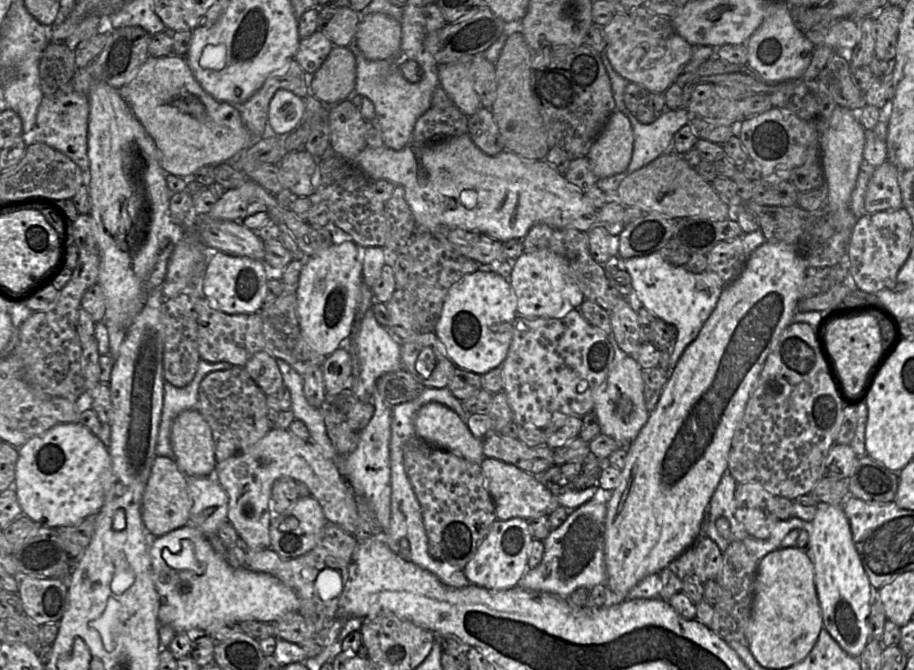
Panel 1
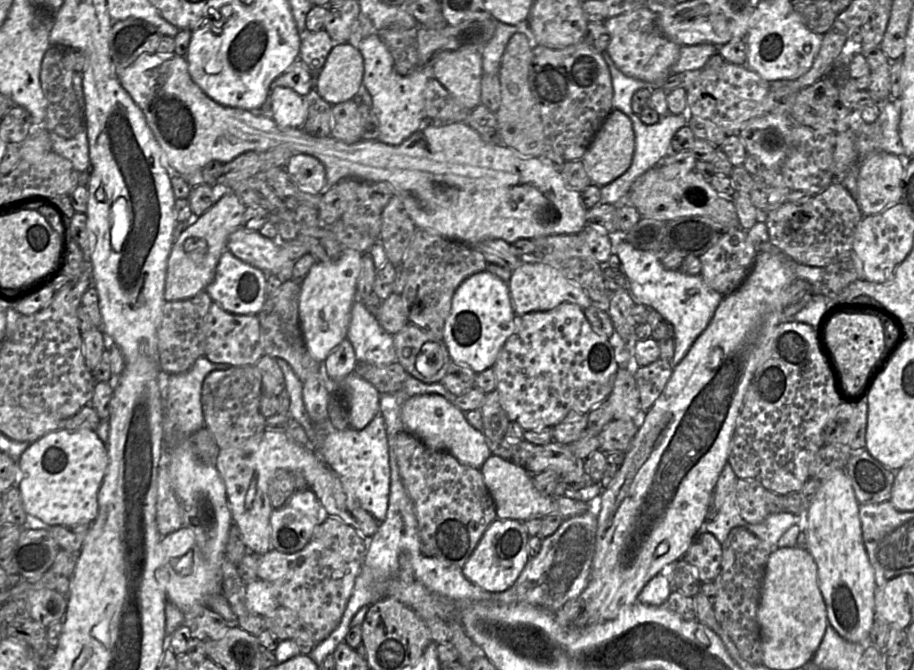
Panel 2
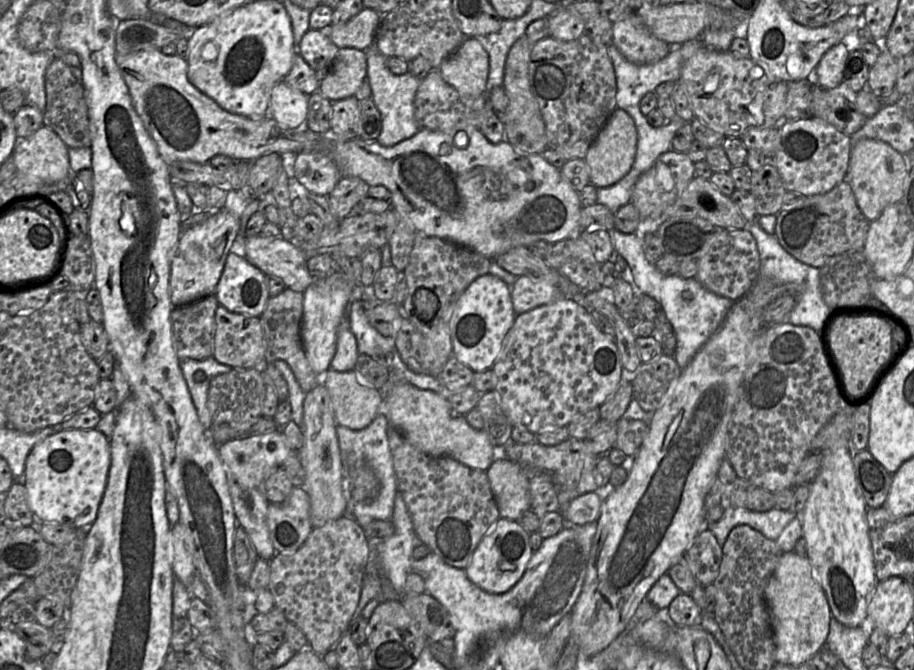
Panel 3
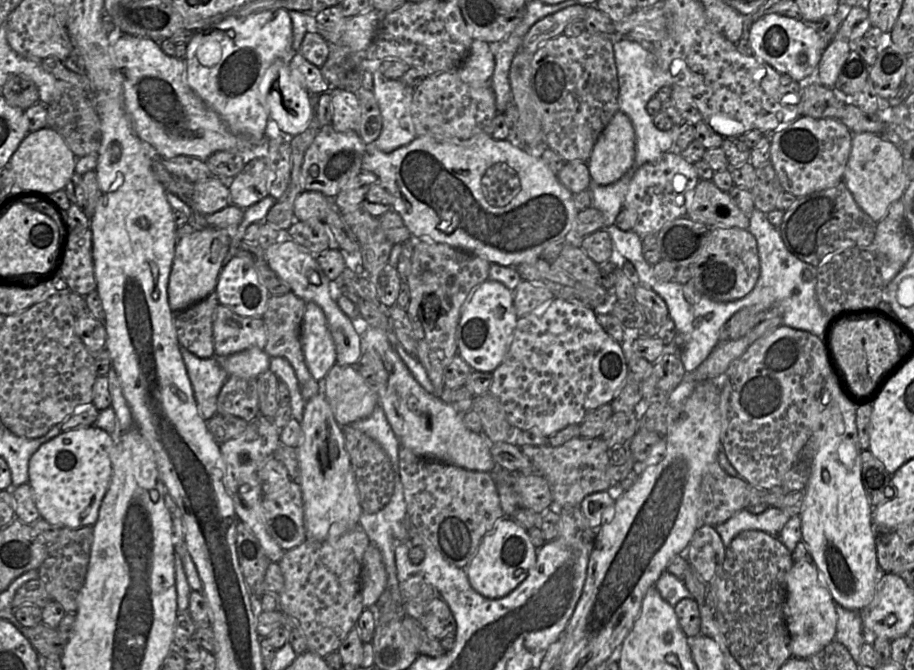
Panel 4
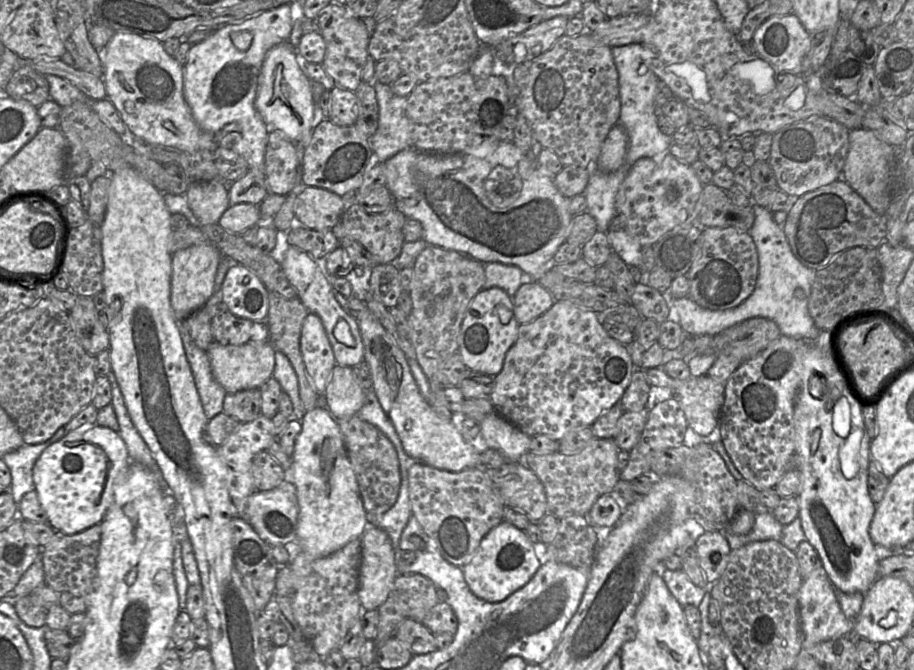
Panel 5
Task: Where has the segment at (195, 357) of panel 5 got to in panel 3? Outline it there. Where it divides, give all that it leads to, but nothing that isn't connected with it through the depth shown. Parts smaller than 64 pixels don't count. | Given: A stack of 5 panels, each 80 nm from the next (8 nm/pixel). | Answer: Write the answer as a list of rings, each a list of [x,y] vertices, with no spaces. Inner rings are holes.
[[[214,357],[203,360],[181,359],[180,367],[198,418],[204,428],[209,430],[212,425],[211,413],[207,404],[210,382],[217,375],[228,373],[232,367],[218,362]]]

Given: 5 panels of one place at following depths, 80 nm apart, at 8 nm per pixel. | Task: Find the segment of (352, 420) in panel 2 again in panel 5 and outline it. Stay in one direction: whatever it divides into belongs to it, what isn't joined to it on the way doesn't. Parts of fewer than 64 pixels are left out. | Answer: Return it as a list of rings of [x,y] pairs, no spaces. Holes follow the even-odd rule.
[[[336,363],[323,394],[327,409],[335,420],[357,415],[365,401],[366,391],[355,379],[353,367]]]

